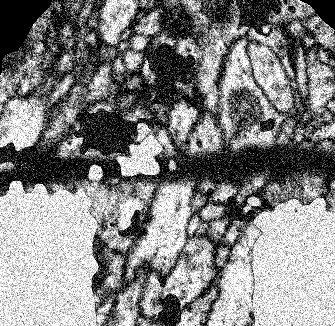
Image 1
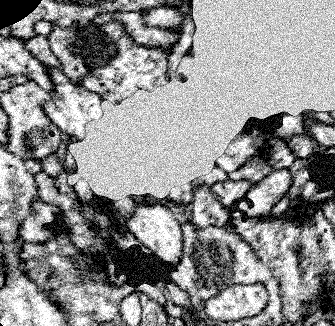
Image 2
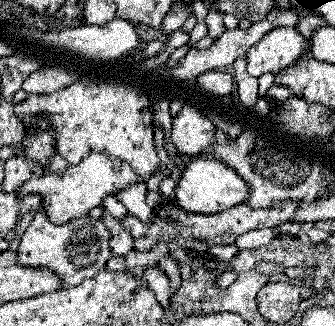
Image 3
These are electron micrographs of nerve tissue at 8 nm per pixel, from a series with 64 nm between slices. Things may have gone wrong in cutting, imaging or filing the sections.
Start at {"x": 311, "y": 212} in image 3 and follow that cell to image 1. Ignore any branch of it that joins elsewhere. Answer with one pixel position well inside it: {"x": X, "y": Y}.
{"x": 322, "y": 88}

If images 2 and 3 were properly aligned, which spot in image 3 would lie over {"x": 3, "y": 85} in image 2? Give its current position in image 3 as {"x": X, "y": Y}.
{"x": 18, "y": 241}

